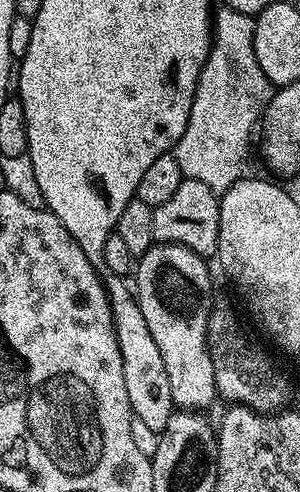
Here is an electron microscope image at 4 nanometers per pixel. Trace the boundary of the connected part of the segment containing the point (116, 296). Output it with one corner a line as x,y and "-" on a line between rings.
109,274
104,277
104,282
123,358
123,380
127,382
129,410
134,416
139,417
148,429
160,433
175,411
171,386
167,383
167,369
163,367
163,358
155,346
155,338
151,338
151,329
143,318
143,310
139,310
134,289
130,285
129,288
125,285
126,277

